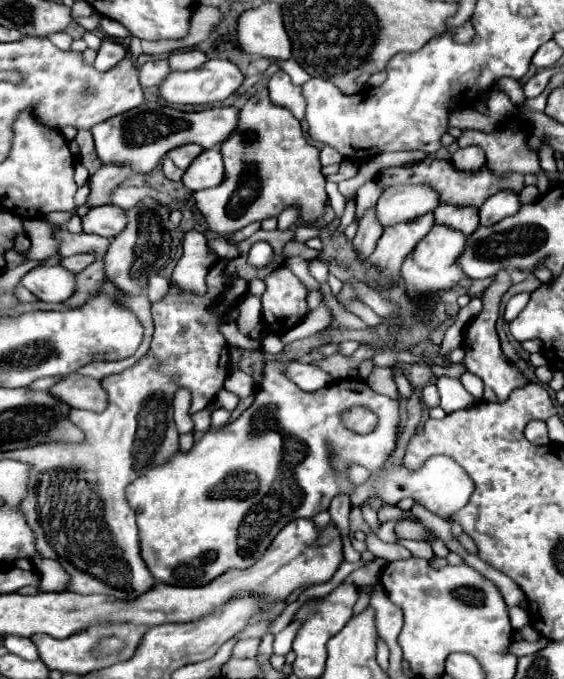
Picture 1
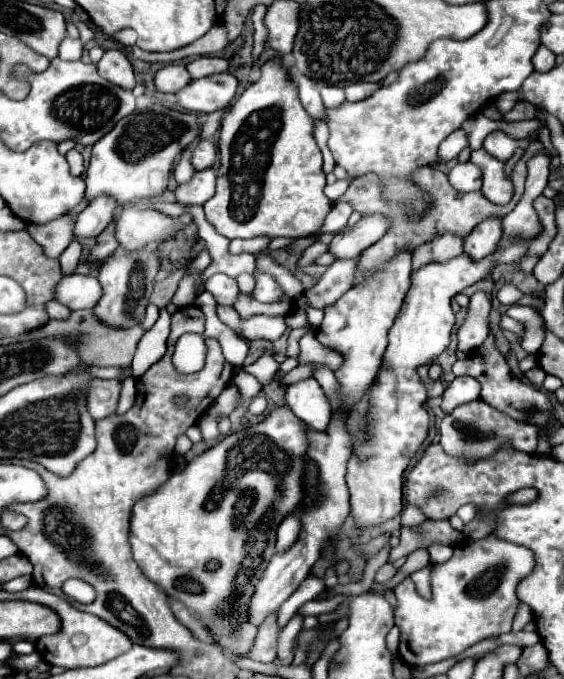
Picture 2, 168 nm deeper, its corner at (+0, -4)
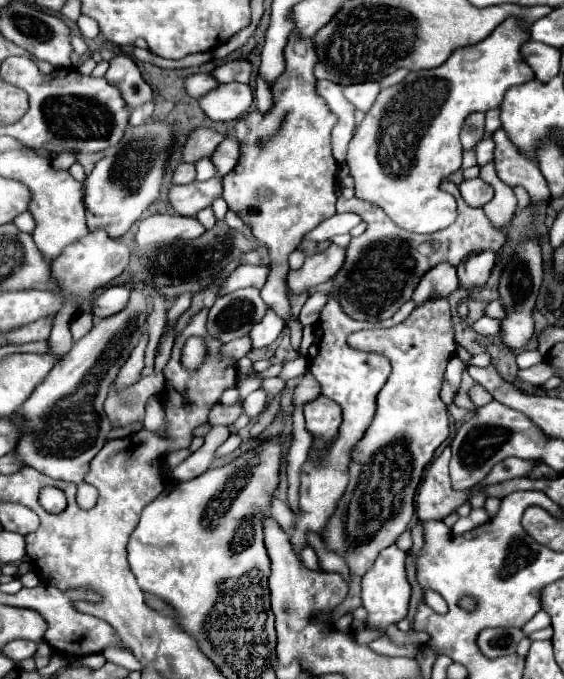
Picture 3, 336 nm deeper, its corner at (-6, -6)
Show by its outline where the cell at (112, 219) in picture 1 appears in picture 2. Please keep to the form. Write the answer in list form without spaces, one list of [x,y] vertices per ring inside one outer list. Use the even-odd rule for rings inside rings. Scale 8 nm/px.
[[[123,206],[113,218],[115,238],[121,248],[135,250],[151,242],[163,242],[177,232],[175,222],[159,212],[141,212],[133,206]]]

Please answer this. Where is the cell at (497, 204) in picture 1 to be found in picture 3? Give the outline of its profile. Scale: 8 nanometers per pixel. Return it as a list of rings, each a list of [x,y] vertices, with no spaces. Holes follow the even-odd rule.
[[[481,252],[467,256],[459,266],[457,266],[457,278],[459,278],[459,288],[465,292],[471,292],[475,288],[485,286],[491,268],[495,264],[495,254],[493,252]]]

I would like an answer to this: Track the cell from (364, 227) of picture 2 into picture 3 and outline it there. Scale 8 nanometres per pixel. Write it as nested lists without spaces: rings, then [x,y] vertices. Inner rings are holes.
[[[331,244],[323,254],[309,256],[299,270],[289,270],[287,274],[287,292],[289,296],[299,296],[309,292],[317,284],[327,282],[337,274],[345,262],[345,248]]]

